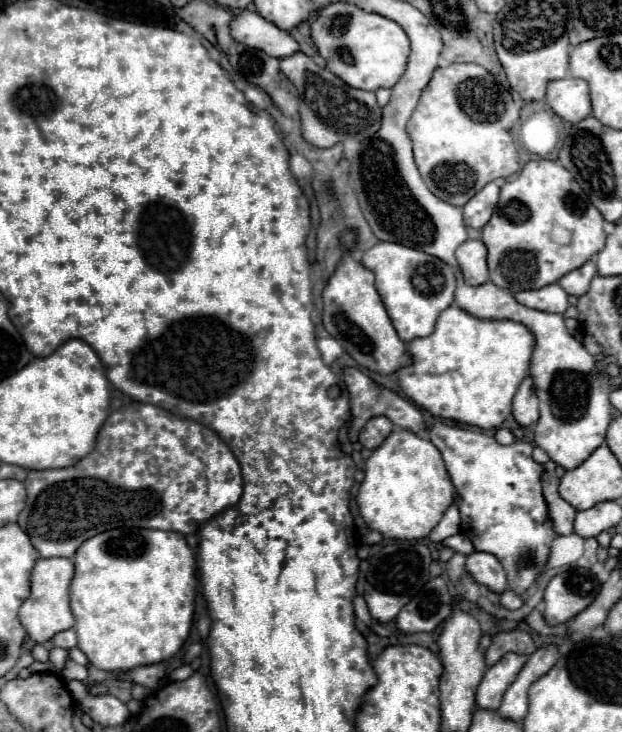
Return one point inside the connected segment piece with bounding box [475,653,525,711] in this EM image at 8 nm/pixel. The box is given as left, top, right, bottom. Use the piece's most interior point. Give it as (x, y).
(499, 677)

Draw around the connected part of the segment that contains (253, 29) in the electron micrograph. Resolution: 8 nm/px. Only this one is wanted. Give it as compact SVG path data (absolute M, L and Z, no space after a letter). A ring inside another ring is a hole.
M249 9L241 11L231 21L231 35L235 41L253 49L261 49L275 59L285 59L293 53L299 53L299 43L291 37L289 31L277 29L277 25L265 21L259 13Z

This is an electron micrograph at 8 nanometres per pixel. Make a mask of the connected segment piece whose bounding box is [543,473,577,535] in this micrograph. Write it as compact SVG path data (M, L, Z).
M543 475L543 495L549 505L549 515L553 519L553 529L559 535L571 535L573 533L573 521L577 515L577 509L569 505L565 499L561 499L559 491L559 479L555 475Z

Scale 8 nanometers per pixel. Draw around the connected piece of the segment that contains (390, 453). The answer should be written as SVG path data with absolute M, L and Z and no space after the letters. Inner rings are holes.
M397 429L367 459L365 479L359 487L357 505L359 505L359 513L365 519L365 523L369 525L369 529L379 531L383 537L389 537L389 539L413 541L413 539L425 539L431 533L431 529L441 521L447 507L453 503L453 495L455 495L455 487L449 479L449 473L445 469L439 449L427 437L415 435L405 429Z

